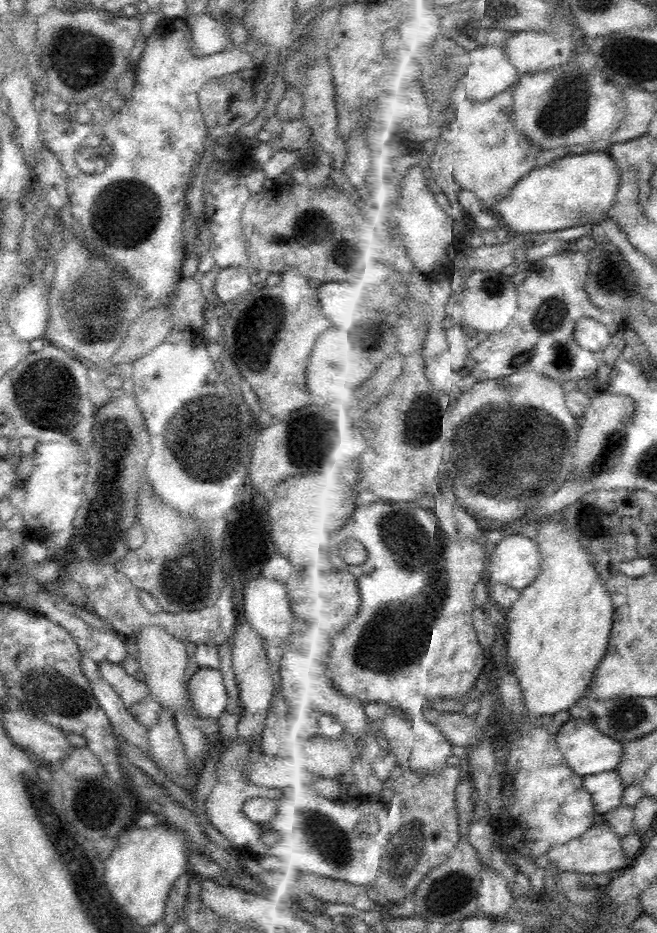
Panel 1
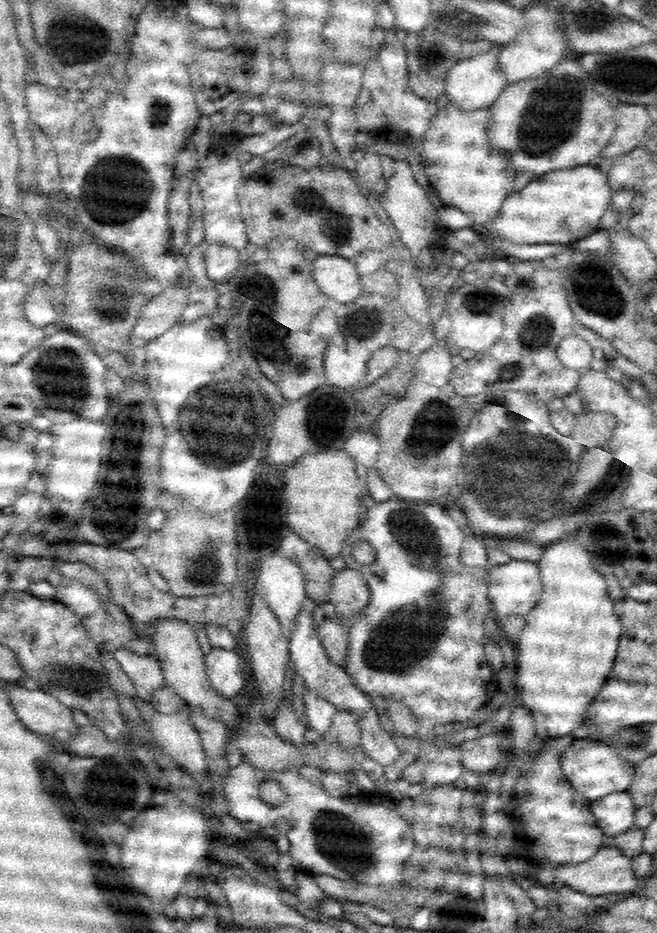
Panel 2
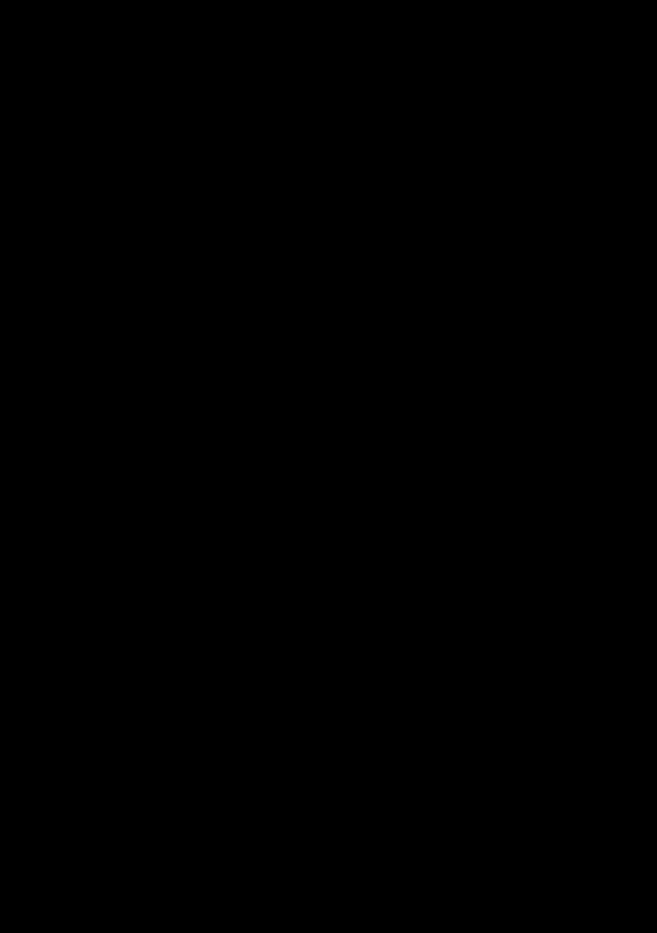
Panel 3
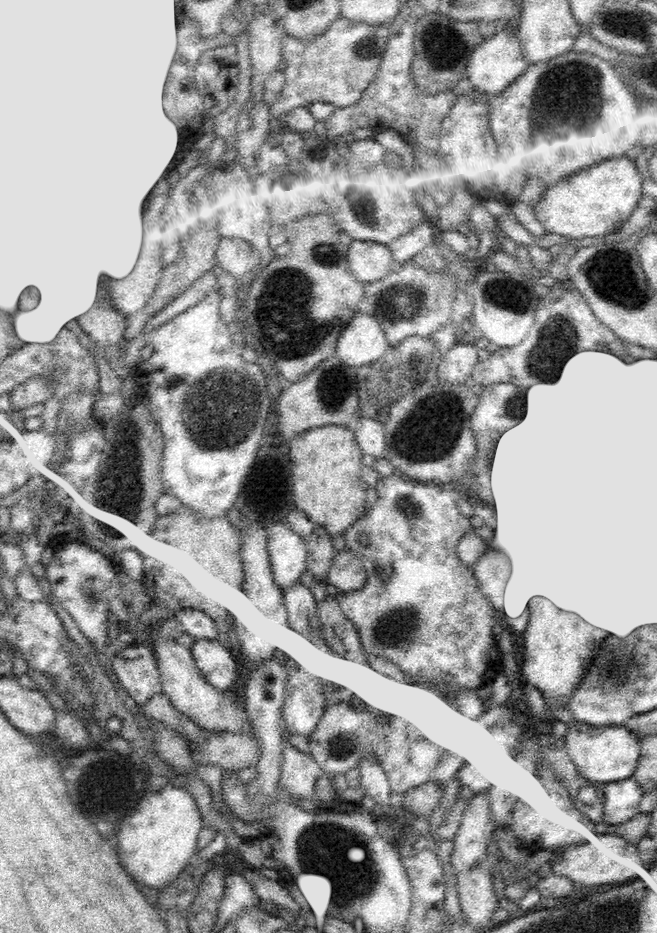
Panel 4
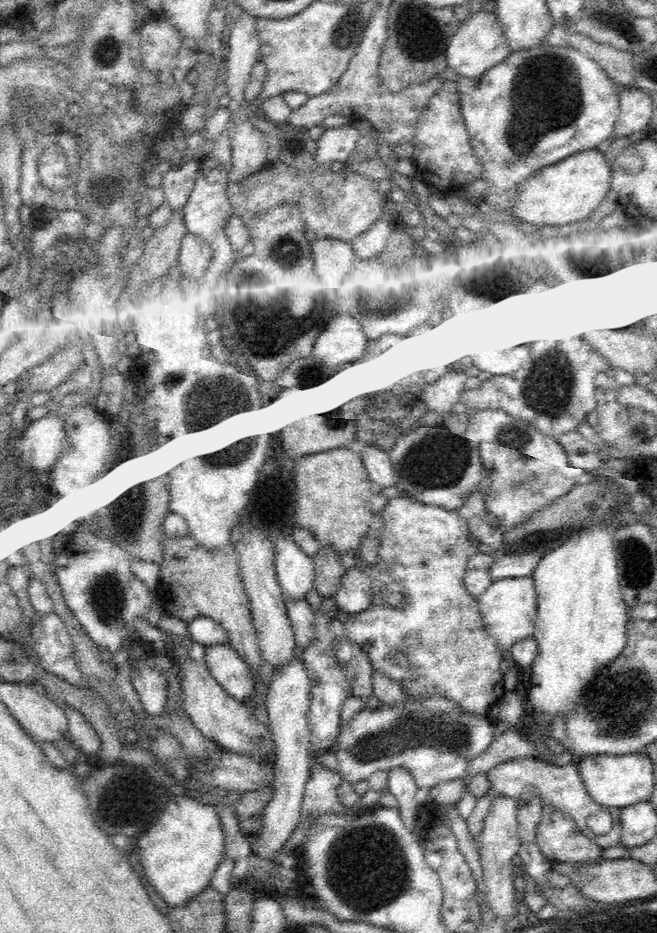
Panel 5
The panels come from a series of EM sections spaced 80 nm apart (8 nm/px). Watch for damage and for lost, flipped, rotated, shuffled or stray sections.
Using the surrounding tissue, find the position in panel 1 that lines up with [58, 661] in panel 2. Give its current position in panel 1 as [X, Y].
[44, 677]

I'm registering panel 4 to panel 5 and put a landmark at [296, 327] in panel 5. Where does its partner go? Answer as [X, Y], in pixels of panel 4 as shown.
[320, 327]

